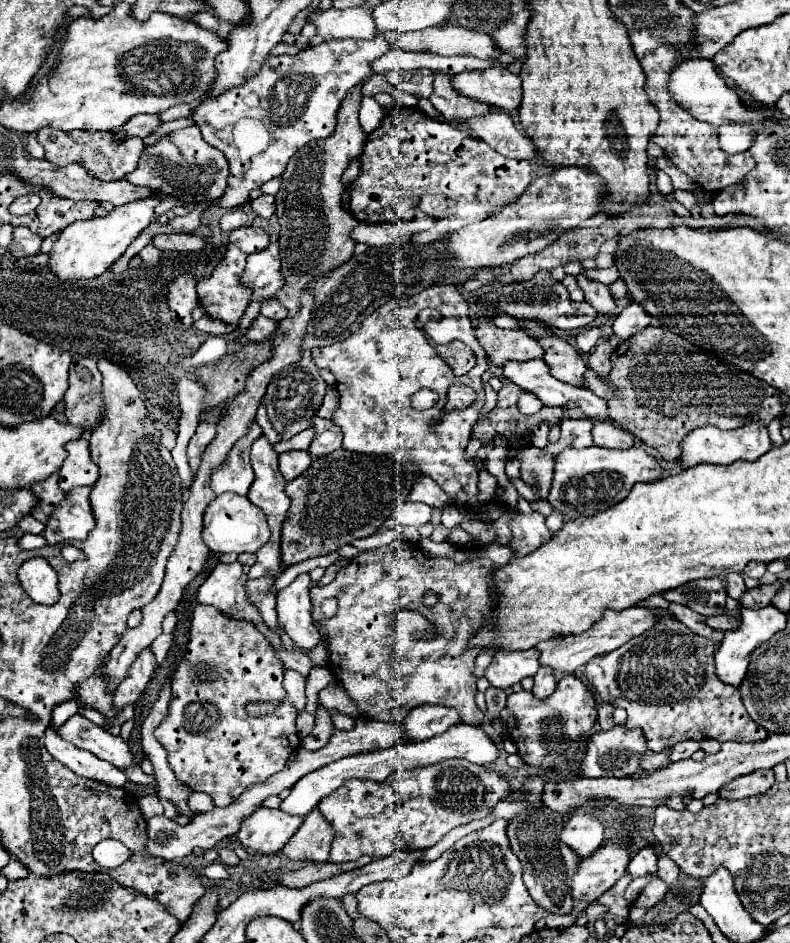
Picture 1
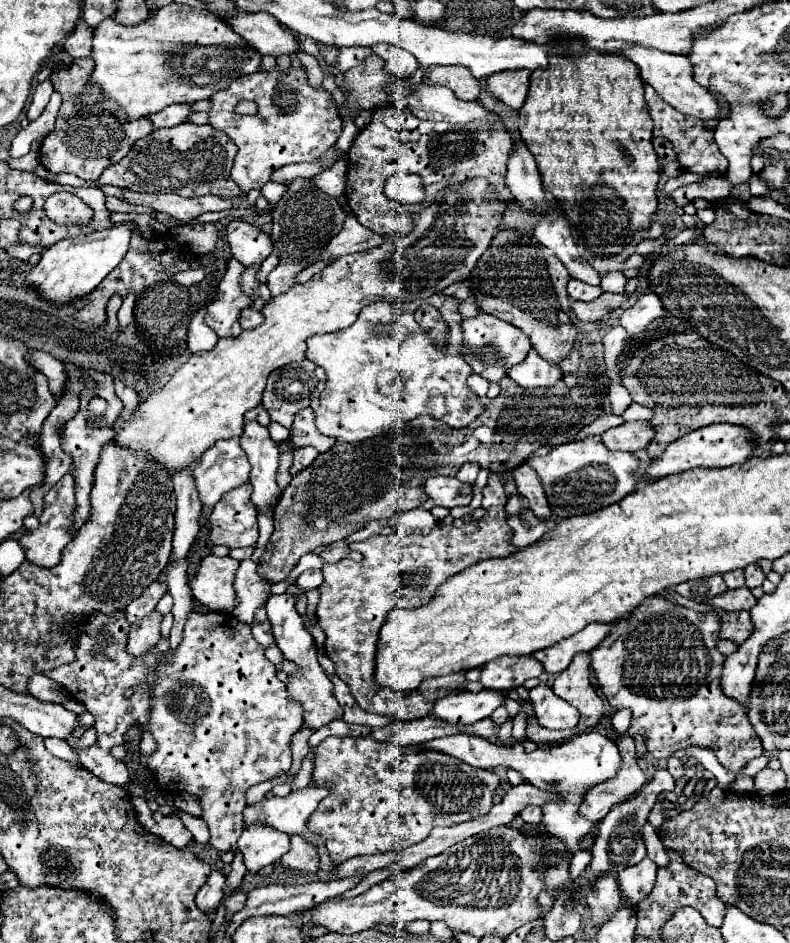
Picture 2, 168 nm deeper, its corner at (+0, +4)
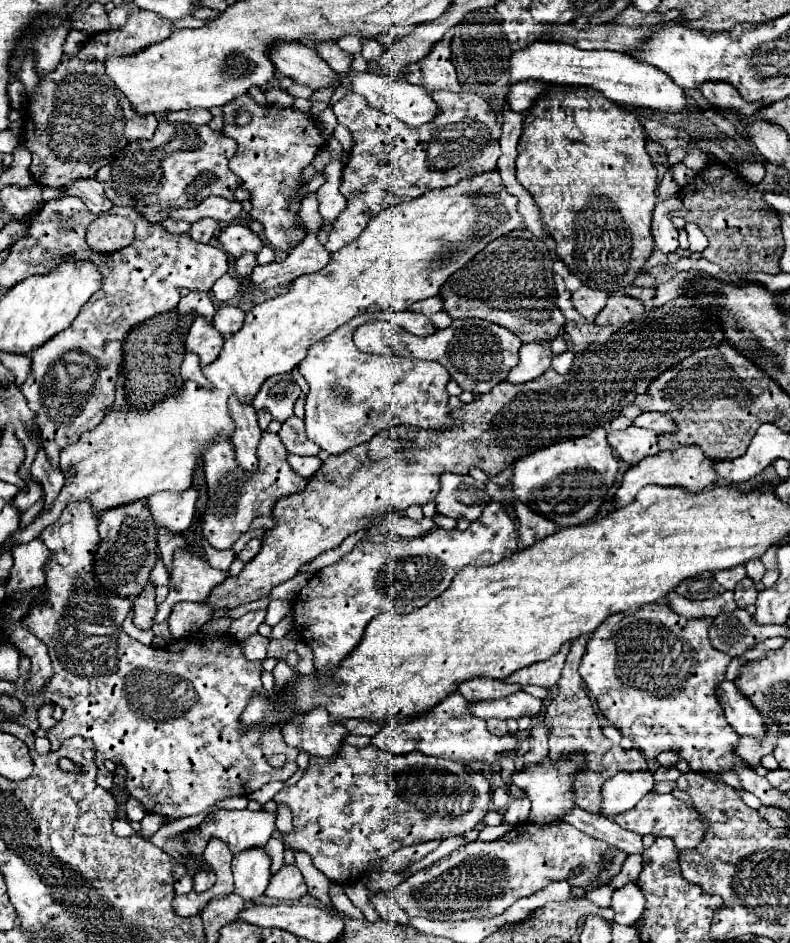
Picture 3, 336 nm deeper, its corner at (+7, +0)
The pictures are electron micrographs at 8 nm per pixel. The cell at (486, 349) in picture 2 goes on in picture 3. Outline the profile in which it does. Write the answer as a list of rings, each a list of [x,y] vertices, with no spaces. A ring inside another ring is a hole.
[[[454,319],[450,327],[436,331],[428,337],[416,337],[400,327],[394,327],[388,321],[372,321],[356,329],[354,343],[364,353],[393,354],[398,357],[436,361],[448,369],[450,377],[462,389],[474,395],[488,393],[494,385],[502,383],[508,377],[510,369],[518,365],[518,351],[522,347],[522,341],[514,333],[484,319]]]

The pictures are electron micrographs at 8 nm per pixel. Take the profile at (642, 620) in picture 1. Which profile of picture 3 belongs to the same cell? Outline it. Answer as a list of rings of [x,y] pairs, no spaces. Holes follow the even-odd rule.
[[[564,643],[562,649],[550,657],[548,661],[542,661],[540,665],[530,665],[528,669],[520,669],[520,673],[514,673],[512,677],[506,679],[506,683],[518,683],[518,685],[540,685],[540,687],[554,687],[562,667],[564,667],[564,659],[568,655],[570,643]]]

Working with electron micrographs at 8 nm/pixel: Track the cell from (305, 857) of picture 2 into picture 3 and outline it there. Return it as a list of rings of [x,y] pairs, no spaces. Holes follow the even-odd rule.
[[[284,865],[276,875],[272,875],[264,895],[280,901],[298,901],[300,897],[304,897],[306,883],[300,869],[296,865]]]

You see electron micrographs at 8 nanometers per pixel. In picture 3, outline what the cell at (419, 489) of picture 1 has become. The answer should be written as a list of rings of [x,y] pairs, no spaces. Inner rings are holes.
[[[442,475],[442,489],[436,495],[436,509],[452,519],[476,521],[482,509],[490,503],[486,485],[470,475]]]

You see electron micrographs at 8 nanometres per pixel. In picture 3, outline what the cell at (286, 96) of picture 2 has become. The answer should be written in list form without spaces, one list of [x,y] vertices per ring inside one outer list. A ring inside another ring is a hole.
[[[250,95],[238,97],[224,105],[224,121],[226,127],[222,133],[232,137],[240,149],[236,157],[230,161],[230,169],[242,179],[242,187],[252,195],[252,217],[264,223],[264,237],[266,241],[280,251],[294,249],[304,237],[306,231],[302,229],[298,215],[290,211],[290,197],[302,187],[302,169],[312,163],[318,149],[324,147],[324,137],[320,135],[312,117],[282,107],[260,107],[252,101]],[[238,107],[246,109],[252,115],[248,125],[236,125]]]

